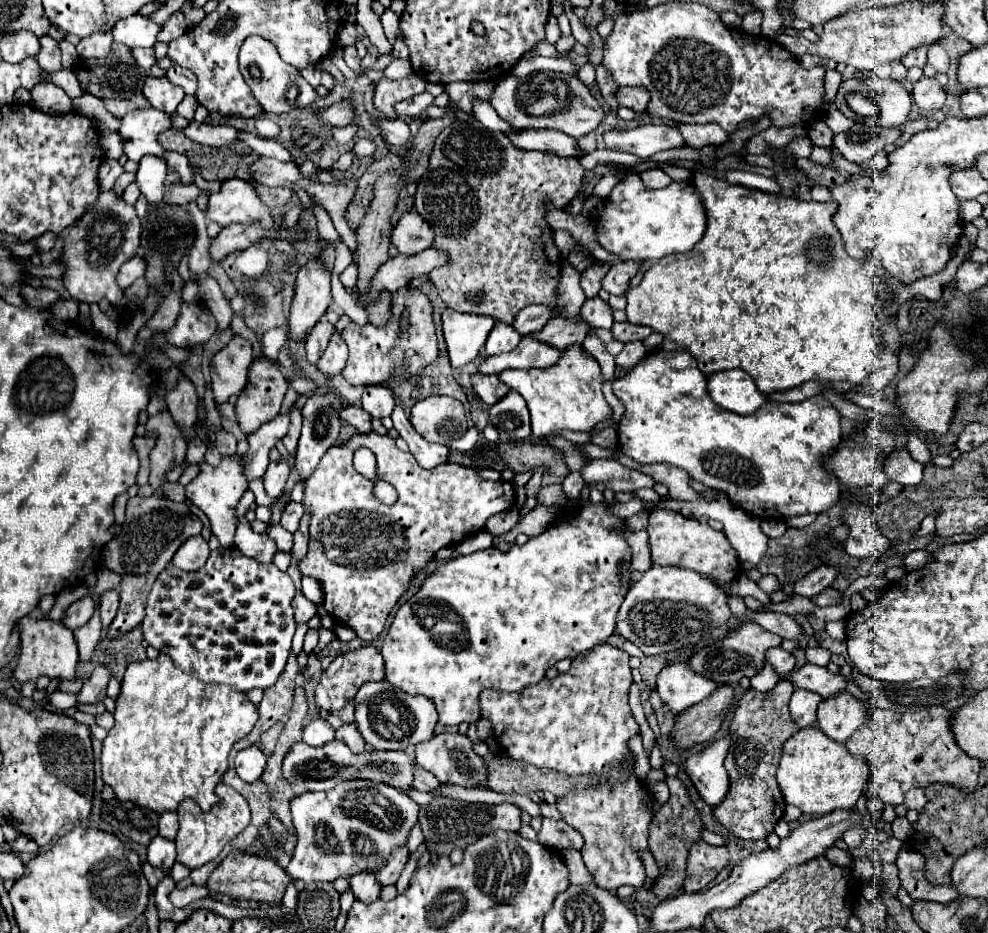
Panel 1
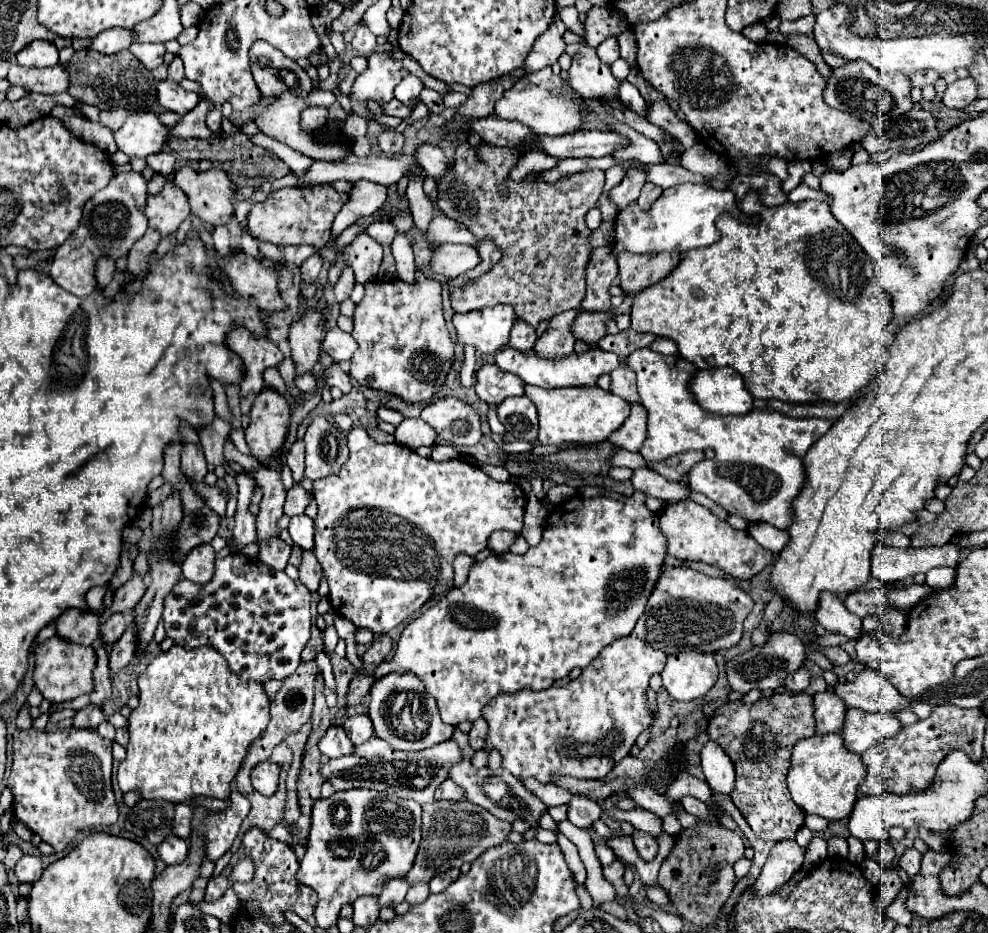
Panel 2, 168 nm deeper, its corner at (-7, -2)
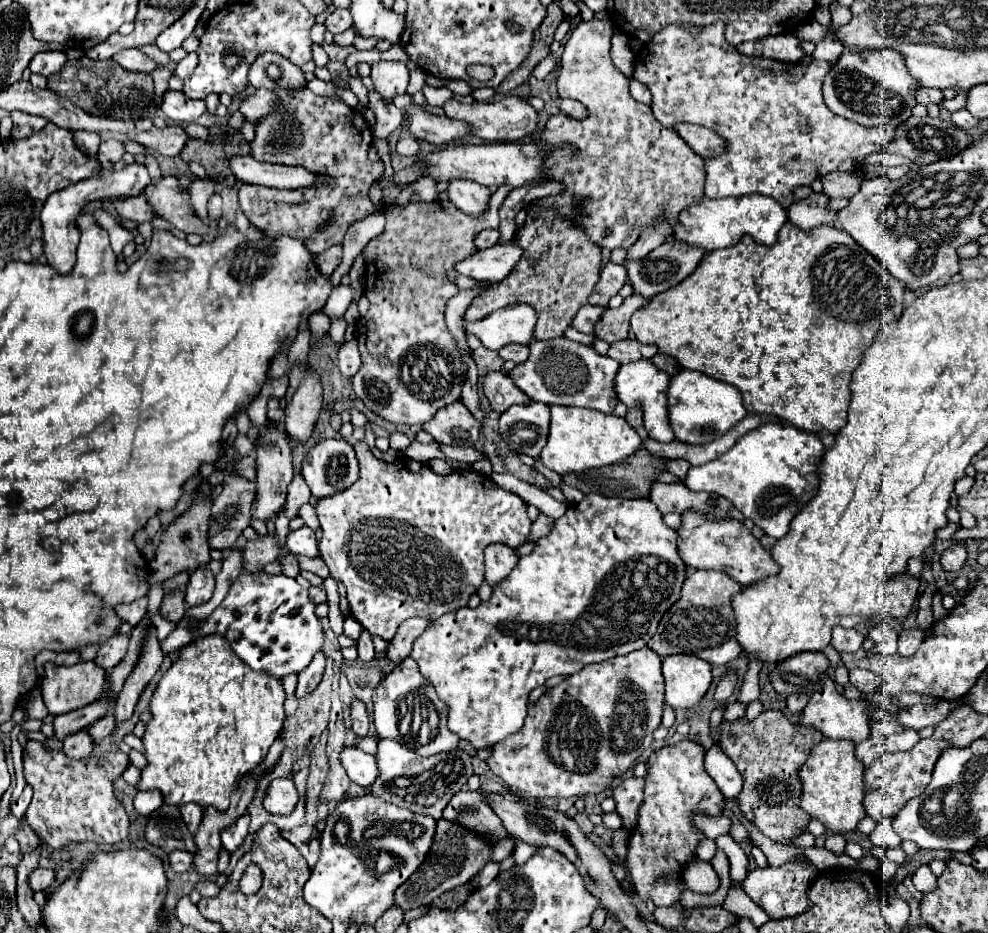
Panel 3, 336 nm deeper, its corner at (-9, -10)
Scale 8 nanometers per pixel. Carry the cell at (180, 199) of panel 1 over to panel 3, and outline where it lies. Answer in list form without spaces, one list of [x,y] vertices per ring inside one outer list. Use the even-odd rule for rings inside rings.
[[[144,194],[126,198],[126,200],[114,200],[114,206],[122,218],[132,220],[132,222],[150,222],[152,218],[156,218]]]

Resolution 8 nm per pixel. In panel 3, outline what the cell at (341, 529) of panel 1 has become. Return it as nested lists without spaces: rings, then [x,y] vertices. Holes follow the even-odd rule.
[[[364,440],[354,444],[354,452],[360,460],[358,480],[334,496],[318,498],[316,512],[324,532],[318,550],[330,576],[346,586],[354,620],[386,642],[394,638],[398,626],[408,618],[434,620],[466,606],[470,594],[474,594],[484,580],[484,548],[492,542],[518,548],[530,532],[532,522],[526,516],[526,502],[518,494],[502,490],[486,474],[454,470],[440,476],[428,464],[406,456],[386,464],[374,458]]]

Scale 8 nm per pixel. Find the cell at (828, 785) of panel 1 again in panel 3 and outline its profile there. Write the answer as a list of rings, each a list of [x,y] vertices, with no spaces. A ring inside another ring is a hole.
[[[822,740],[818,742],[806,764],[800,770],[802,796],[800,806],[806,814],[820,820],[828,830],[846,834],[864,818],[864,764],[854,756],[854,742],[848,740]]]

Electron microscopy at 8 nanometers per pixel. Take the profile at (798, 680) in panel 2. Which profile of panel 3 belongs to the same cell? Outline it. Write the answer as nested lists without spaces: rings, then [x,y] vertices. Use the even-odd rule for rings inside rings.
[[[790,694],[786,698],[786,704],[788,704],[790,712],[802,712],[808,704],[808,696],[806,694]]]

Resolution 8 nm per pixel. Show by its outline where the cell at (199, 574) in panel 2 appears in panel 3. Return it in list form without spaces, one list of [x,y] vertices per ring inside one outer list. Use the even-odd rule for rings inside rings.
[[[208,564],[198,566],[190,574],[190,580],[186,586],[186,604],[188,606],[200,606],[200,604],[210,600],[212,592],[214,592],[214,574],[210,572]]]

